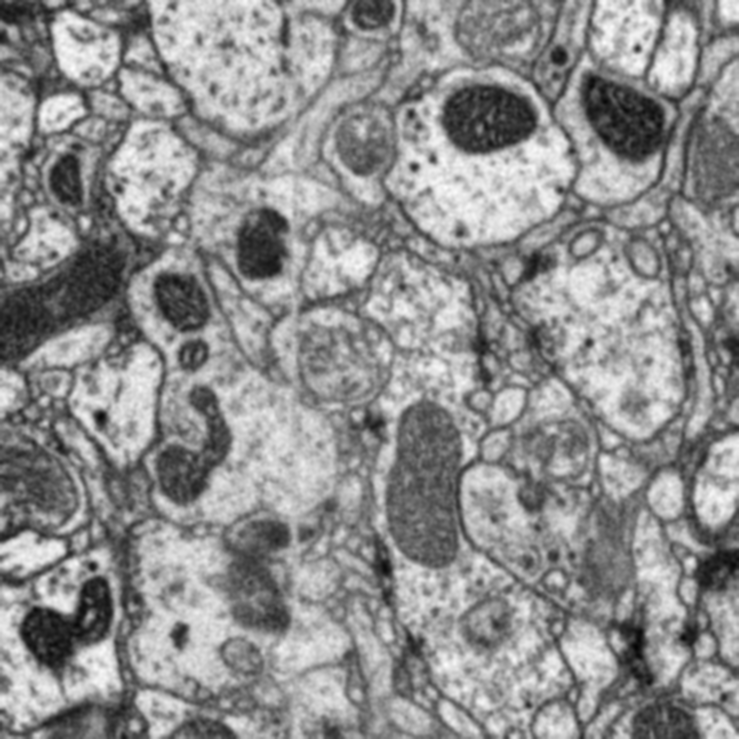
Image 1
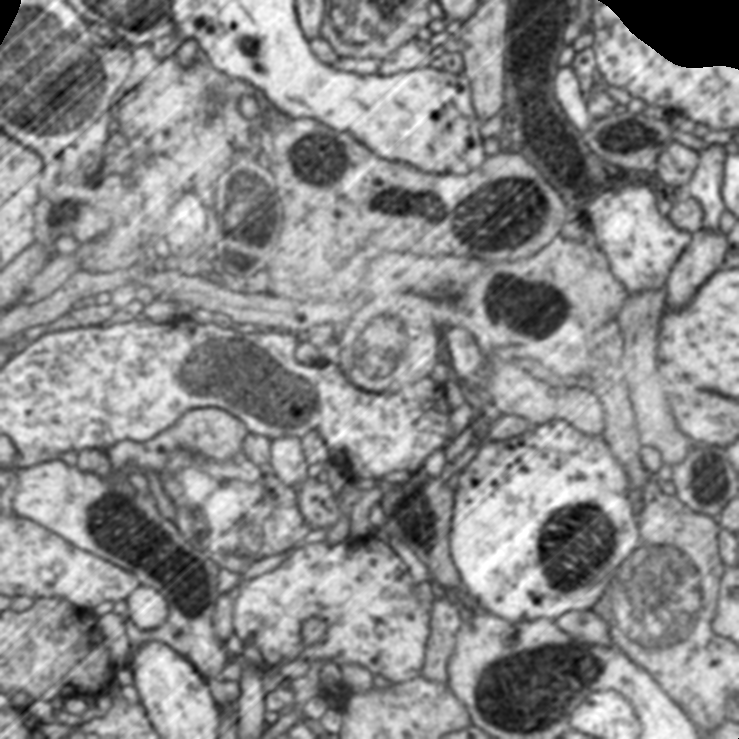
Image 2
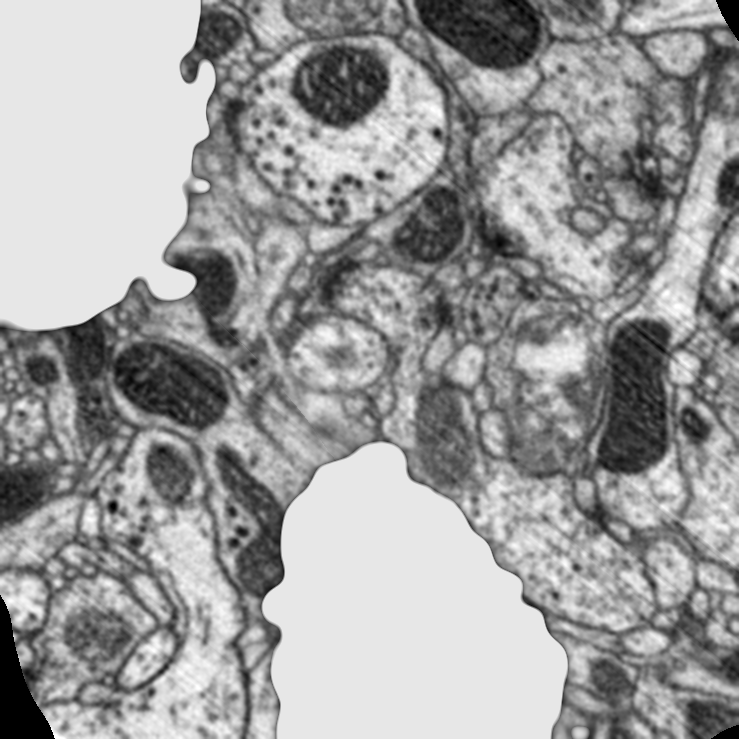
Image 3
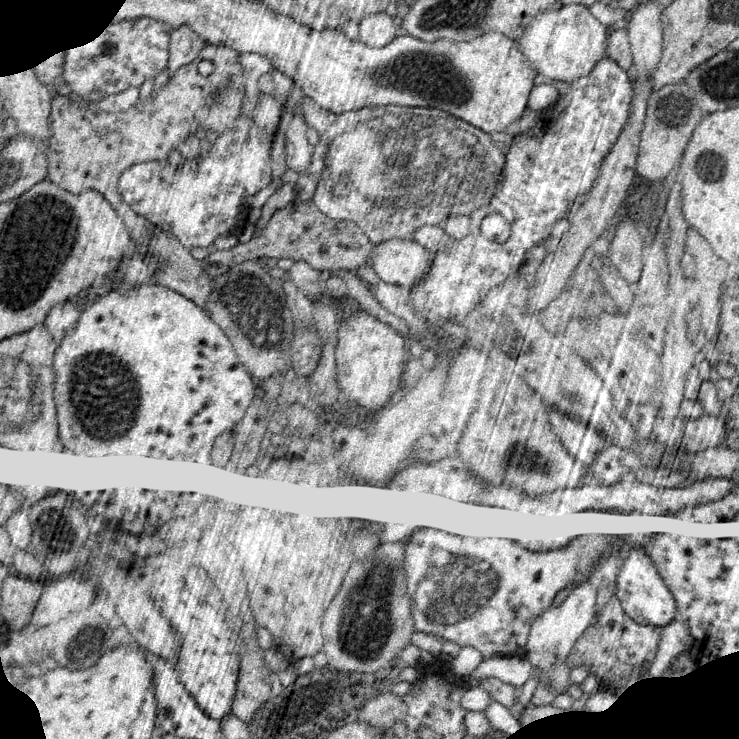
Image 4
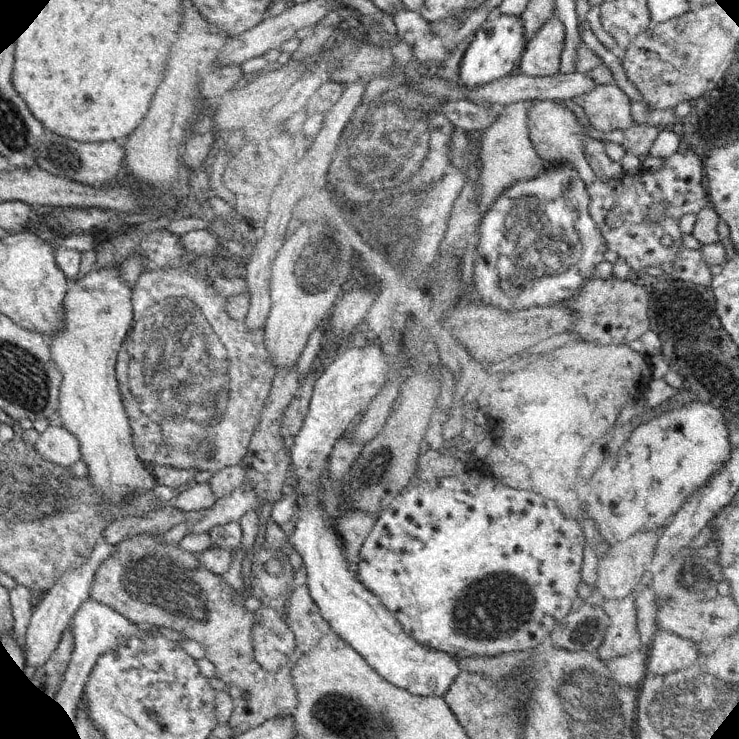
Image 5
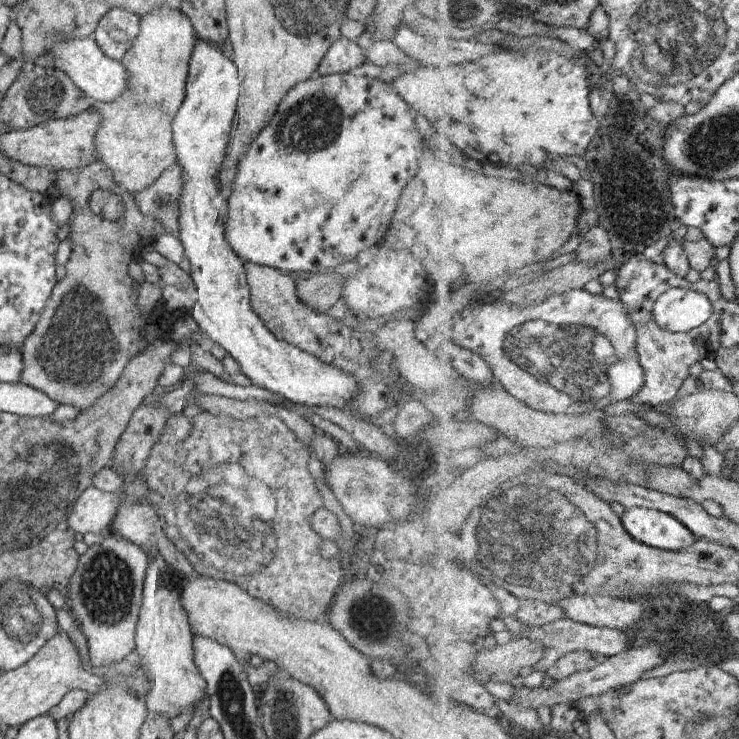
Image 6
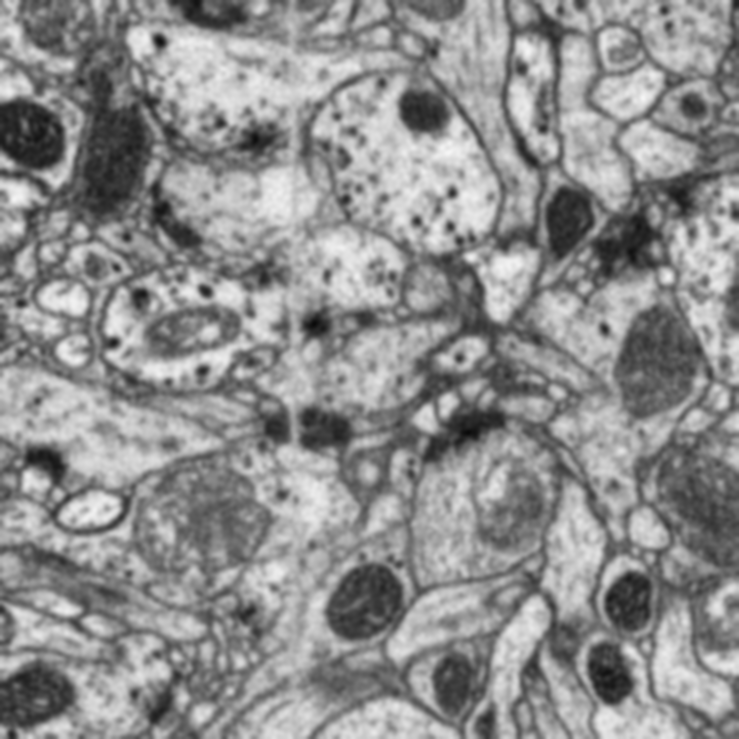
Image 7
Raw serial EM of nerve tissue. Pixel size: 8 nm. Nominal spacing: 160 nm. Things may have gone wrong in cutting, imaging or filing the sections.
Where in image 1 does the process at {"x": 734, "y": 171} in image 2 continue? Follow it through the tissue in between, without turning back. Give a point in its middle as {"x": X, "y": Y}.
{"x": 86, "y": 54}

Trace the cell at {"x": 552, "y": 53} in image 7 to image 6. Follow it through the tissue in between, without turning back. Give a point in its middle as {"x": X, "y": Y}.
{"x": 213, "y": 280}

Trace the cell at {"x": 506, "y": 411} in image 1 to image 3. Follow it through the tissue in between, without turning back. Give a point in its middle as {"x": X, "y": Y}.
{"x": 466, "y": 368}

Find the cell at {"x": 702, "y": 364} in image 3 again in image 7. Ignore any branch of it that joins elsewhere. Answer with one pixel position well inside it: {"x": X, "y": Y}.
{"x": 648, "y": 529}

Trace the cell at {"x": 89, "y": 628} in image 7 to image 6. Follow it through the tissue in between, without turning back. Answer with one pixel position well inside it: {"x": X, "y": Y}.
{"x": 559, "y": 638}

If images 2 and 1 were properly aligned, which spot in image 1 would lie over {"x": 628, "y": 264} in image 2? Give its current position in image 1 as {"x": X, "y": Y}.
{"x": 189, "y": 157}

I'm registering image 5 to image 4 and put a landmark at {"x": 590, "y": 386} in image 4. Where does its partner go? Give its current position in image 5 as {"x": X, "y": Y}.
{"x": 335, "y": 151}

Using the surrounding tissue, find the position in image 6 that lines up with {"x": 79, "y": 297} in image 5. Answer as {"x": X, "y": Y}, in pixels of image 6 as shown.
{"x": 199, "y": 633}

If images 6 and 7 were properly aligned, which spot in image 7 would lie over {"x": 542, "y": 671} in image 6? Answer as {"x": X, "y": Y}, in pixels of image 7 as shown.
{"x": 194, "y": 656}

